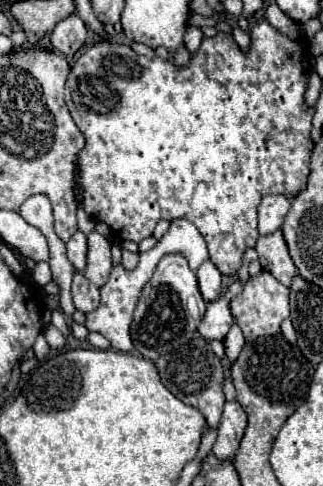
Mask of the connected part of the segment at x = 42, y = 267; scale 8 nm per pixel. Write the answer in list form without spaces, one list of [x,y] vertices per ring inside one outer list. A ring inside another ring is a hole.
[[[39,262],[37,264],[37,268],[33,270],[33,280],[39,284],[39,286],[45,286],[45,284],[49,284],[51,282],[51,268],[49,268],[49,264],[47,262]]]

